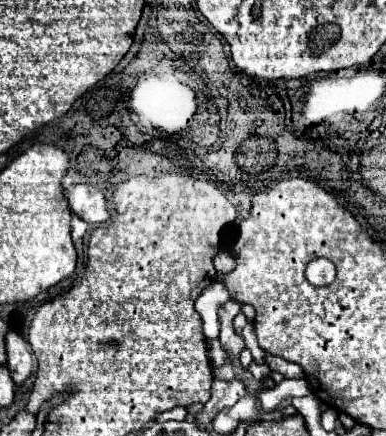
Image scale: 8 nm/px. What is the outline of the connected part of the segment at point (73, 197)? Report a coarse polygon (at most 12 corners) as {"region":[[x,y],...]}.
{"region":[[71,185],[71,213],[87,223],[111,217],[103,193],[93,185]]}

